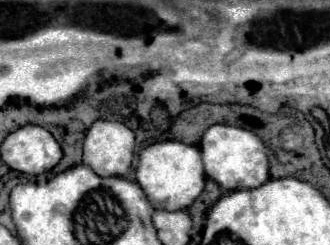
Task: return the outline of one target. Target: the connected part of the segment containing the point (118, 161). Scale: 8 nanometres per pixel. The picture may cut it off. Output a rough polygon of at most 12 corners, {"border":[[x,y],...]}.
{"border":[[96,120],[84,138],[84,164],[124,176],[134,134],[122,122]]}

